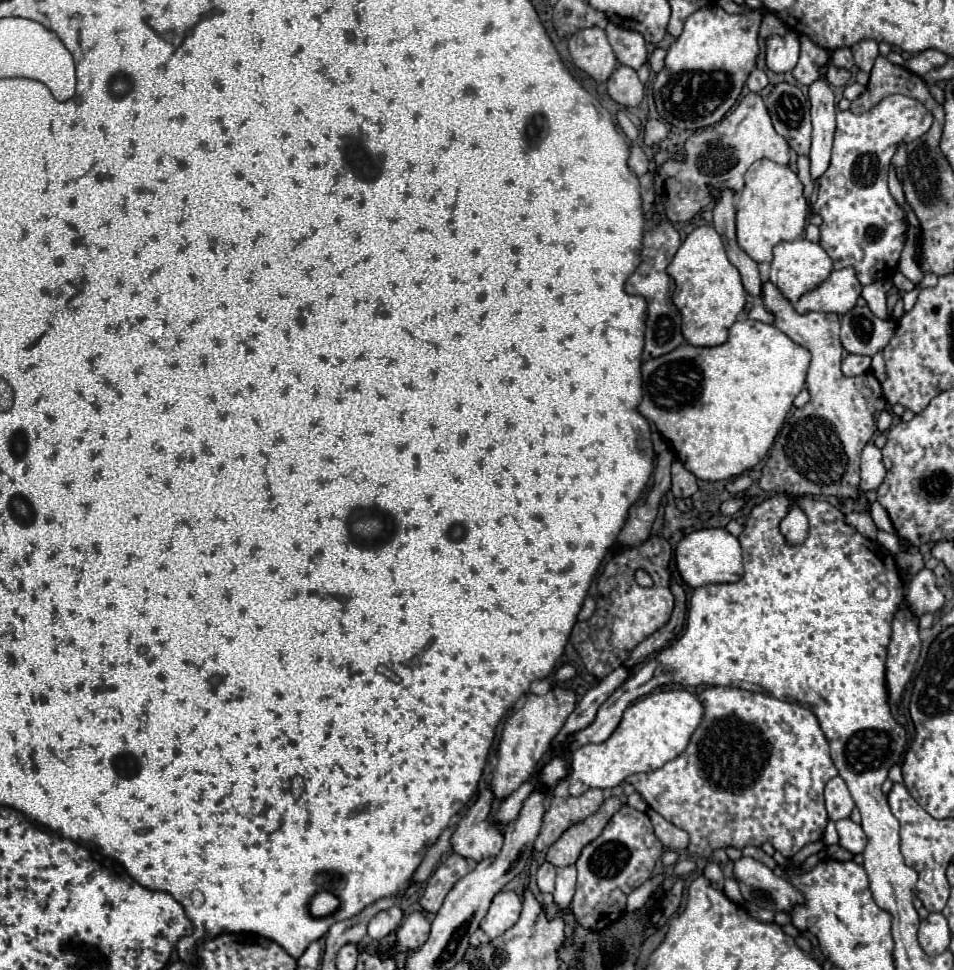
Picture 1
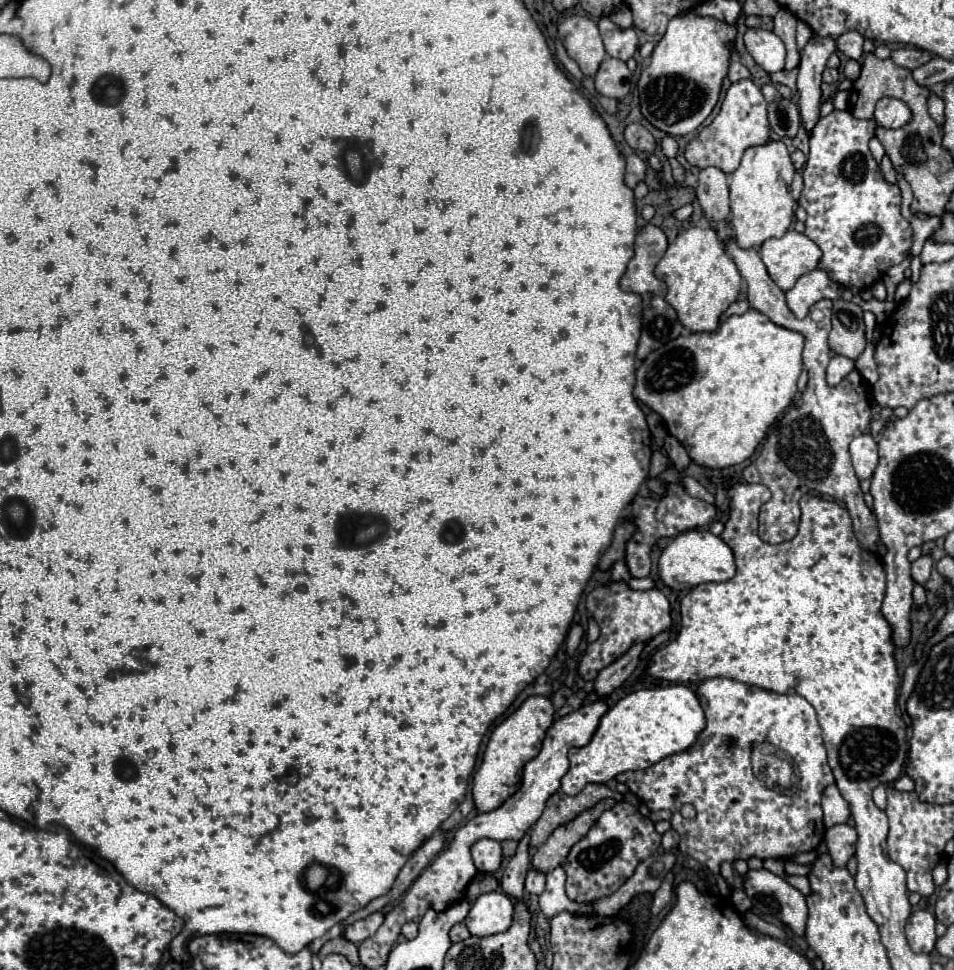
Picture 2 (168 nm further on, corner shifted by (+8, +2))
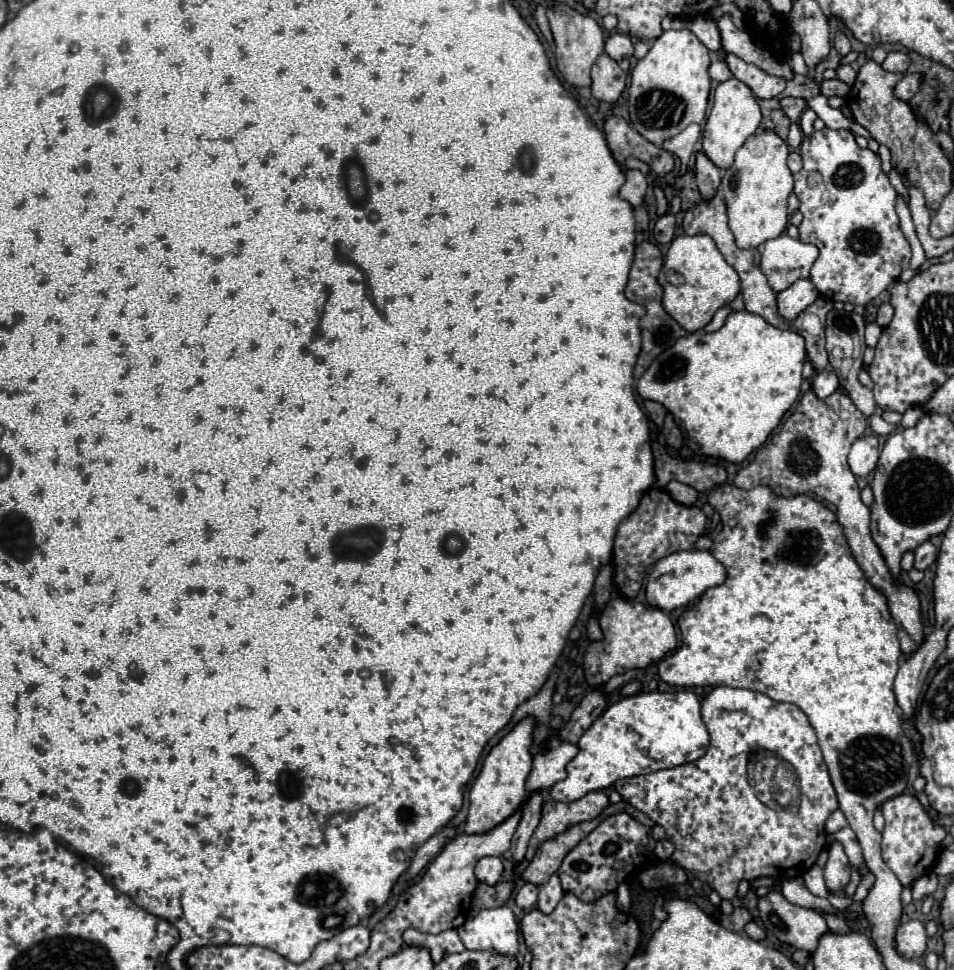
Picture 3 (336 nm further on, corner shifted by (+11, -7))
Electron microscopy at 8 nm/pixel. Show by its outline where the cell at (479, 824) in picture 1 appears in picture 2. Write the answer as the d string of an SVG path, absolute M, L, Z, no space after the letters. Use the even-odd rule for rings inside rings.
M481 839L471 847L473 861L481 873L493 873L501 867L501 845L491 839Z

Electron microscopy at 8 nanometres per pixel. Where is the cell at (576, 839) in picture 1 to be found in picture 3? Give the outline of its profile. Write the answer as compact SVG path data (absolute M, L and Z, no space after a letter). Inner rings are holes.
M594 818L590 822L582 822L582 824L574 824L572 828L568 828L566 832L546 840L540 848L538 854L534 856L534 860L528 864L528 868L524 870L522 878L526 882L532 882L536 886L546 884L550 880L552 874L556 874L556 870L560 868L564 856L582 840L586 838L586 834L590 834L598 824L602 822L602 818Z

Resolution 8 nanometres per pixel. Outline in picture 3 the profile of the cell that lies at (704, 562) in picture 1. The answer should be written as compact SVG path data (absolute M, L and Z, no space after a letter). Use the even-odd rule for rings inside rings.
M680 550L674 554L664 556L662 560L658 560L648 576L646 584L646 599L640 604L652 604L658 606L660 610L666 610L668 618L670 613L677 608L682 608L686 604L690 604L692 600L696 600L704 590L712 588L712 586L720 586L726 580L726 568L712 556L712 552L708 550Z

